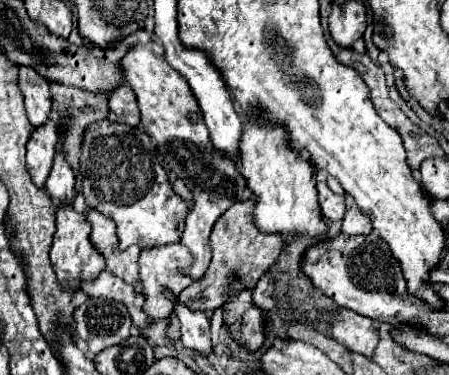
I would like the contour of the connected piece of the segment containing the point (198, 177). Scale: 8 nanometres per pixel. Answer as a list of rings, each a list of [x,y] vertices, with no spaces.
[[[149,40],[147,44],[137,42],[127,56],[121,60],[121,68],[125,72],[125,82],[133,88],[139,110],[141,110],[141,124],[147,128],[149,136],[157,142],[159,148],[165,150],[167,162],[171,172],[185,180],[187,188],[195,196],[193,210],[185,220],[185,232],[181,236],[181,244],[189,248],[193,254],[193,264],[185,270],[187,276],[193,280],[203,278],[209,262],[211,262],[211,246],[209,234],[217,218],[235,202],[241,200],[245,190],[245,178],[241,176],[237,164],[229,160],[229,156],[221,156],[209,144],[209,132],[205,128],[197,98],[193,96],[189,84],[185,84],[183,76],[173,70],[163,54],[163,46],[157,40]]]

